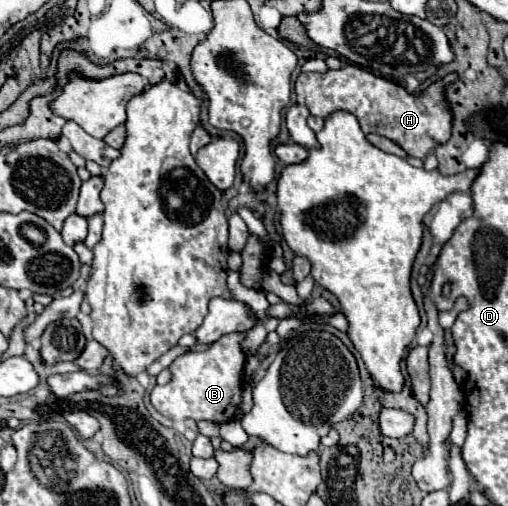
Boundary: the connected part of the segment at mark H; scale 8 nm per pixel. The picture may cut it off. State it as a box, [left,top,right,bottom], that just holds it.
[295,65,453,159]

